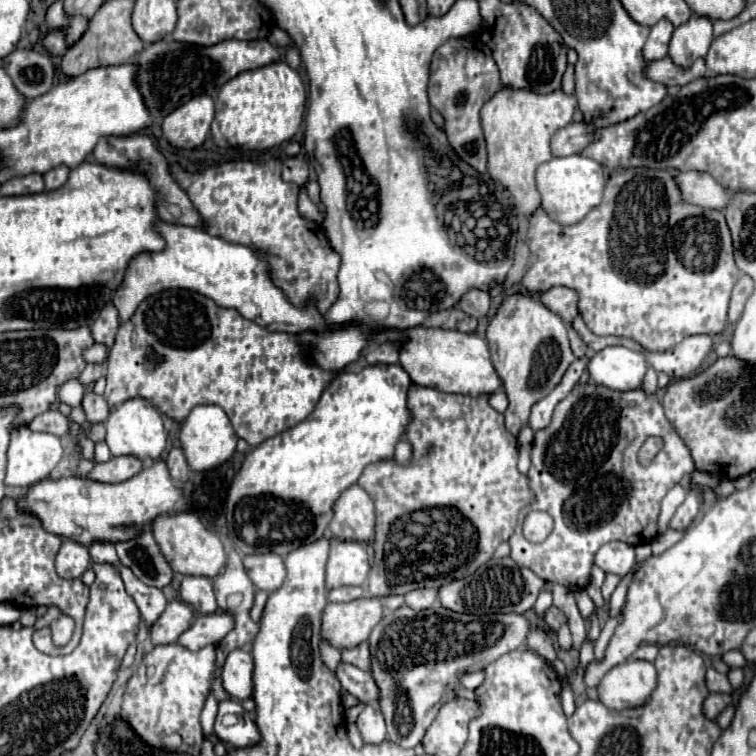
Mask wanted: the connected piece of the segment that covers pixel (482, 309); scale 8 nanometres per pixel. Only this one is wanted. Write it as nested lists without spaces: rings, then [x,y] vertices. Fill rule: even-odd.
[[[473,289],[469,293],[463,295],[463,299],[459,301],[459,307],[467,313],[467,315],[473,315],[473,317],[485,317],[487,311],[489,311],[489,293],[485,291],[479,291],[479,289]]]

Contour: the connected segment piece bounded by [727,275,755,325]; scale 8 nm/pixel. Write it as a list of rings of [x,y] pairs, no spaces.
[[[743,275],[743,277],[737,281],[737,285],[735,285],[735,289],[733,289],[733,295],[731,295],[731,303],[729,303],[729,317],[727,317],[727,321],[729,321],[731,325],[733,325],[733,323],[737,323],[737,319],[741,317],[743,307],[745,307],[745,303],[747,303],[749,295],[753,293],[753,289],[755,289],[755,283],[753,283],[753,279],[751,279],[751,277]]]

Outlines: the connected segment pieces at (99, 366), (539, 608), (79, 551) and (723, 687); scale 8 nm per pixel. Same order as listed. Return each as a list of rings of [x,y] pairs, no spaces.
[[[89,363],[89,365],[85,367],[85,371],[79,375],[79,381],[81,381],[83,385],[93,385],[93,383],[103,375],[103,369],[105,369],[103,363]]]
[[[542,590],[534,605],[534,611],[537,616],[541,616],[553,605],[552,594],[548,591]]]
[[[65,539],[55,559],[57,573],[65,579],[73,579],[73,577],[81,577],[89,565],[91,565],[89,549],[85,545],[79,545],[77,541]]]
[[[713,667],[707,669],[705,681],[707,681],[707,689],[709,689],[711,693],[731,693],[731,685],[729,685],[727,675],[717,673]]]

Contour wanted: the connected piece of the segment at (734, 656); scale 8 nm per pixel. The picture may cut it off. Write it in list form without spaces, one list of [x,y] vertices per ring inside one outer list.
[[[729,651],[729,653],[725,653],[725,655],[723,655],[723,661],[725,661],[731,669],[735,669],[735,667],[745,667],[745,665],[747,665],[747,659],[743,657],[741,651]]]

